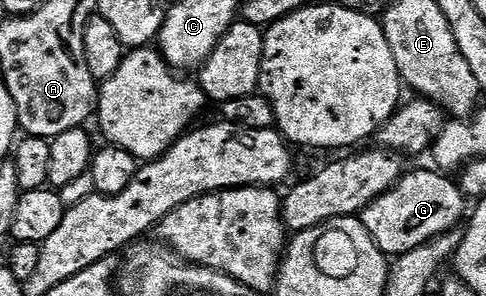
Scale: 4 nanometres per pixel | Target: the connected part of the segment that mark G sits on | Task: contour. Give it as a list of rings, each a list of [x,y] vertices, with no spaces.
[[[429,170],[403,174],[389,191],[373,199],[360,213],[364,229],[388,257],[408,253],[445,231],[455,230],[467,214],[468,200],[457,182],[441,170]]]

